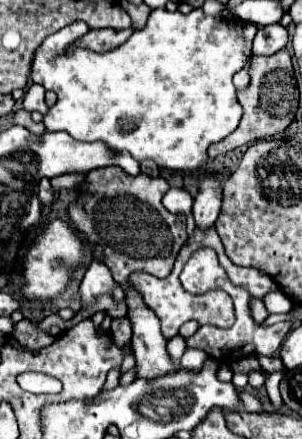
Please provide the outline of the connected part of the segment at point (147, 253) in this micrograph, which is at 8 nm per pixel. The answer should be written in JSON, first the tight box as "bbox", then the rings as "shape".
{"bbox":[68,167,188,285],"shape":[[[106,167],[90,171],[84,189],[86,193],[78,195],[76,201],[68,205],[68,217],[88,243],[94,259],[98,259],[94,247],[102,247],[104,257],[98,261],[110,269],[114,281],[126,285],[126,277],[134,271],[146,271],[158,279],[168,277],[188,233],[184,219],[168,213],[162,205],[162,197],[168,191],[166,179],[144,173],[130,177],[122,169]]]}

